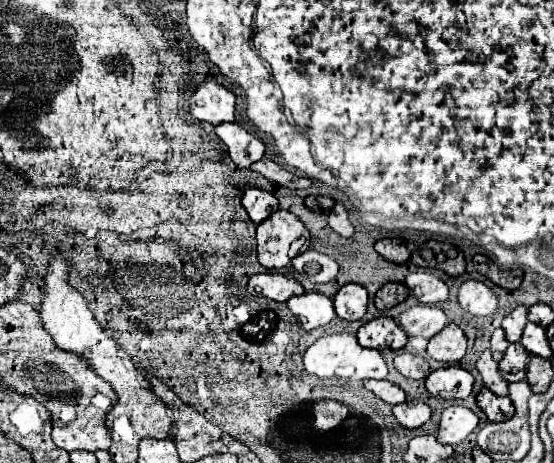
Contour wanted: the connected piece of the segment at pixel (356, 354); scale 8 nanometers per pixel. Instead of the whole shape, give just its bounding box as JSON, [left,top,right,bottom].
[304,333,388,381]

